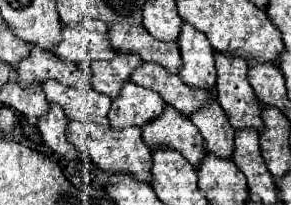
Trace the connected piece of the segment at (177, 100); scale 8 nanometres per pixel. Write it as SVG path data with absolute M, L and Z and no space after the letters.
M151 61L141 63L131 73L131 81L135 81L141 87L157 91L163 97L163 101L167 101L169 105L173 105L175 109L179 109L185 115L191 115L207 99L211 99L209 91L187 87L179 75L171 75L171 71L167 71L165 67L159 67L157 63L151 63Z

